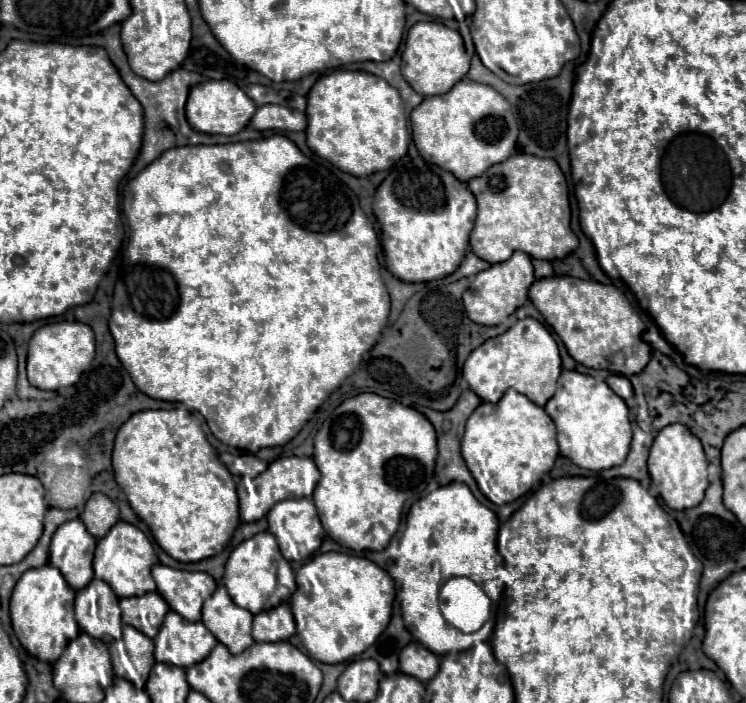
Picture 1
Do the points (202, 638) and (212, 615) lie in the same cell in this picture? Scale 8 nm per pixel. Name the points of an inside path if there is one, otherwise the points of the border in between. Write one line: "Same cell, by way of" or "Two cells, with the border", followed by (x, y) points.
Two cells, with the border (202, 621), (203, 624), (213, 633), (213, 636), (215, 636), (215, 638), (218, 640), (218, 643)

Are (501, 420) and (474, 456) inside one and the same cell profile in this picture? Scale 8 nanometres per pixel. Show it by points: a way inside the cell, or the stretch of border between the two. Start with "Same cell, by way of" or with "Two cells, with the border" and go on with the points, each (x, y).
Same cell, by way of (484, 438)

